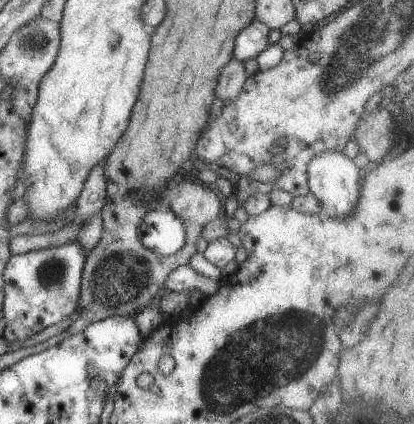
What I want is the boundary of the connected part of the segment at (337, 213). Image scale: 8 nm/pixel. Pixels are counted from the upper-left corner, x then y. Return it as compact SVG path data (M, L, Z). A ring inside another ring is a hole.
M323 151L309 160L306 173L308 189L318 198L322 210L331 218L344 219L355 206L361 185L362 171L355 166L353 159L342 151Z

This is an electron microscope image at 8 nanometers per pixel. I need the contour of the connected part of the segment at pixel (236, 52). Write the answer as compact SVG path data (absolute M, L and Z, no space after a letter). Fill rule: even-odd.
M253 19L245 28L238 32L233 48L233 59L243 64L249 58L255 58L267 46L267 36L270 28Z

